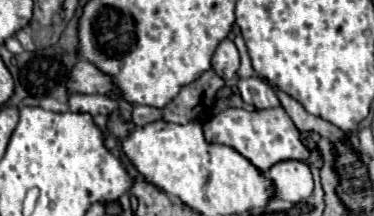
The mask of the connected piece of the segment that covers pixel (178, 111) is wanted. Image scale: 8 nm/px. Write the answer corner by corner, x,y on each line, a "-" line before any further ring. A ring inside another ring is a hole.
210,68
202,72
194,82
180,88
178,96
172,98
164,108
152,108
152,106
132,106
132,120
136,126
146,126
156,120
174,122
174,124
188,124
202,116
206,108
214,102
216,92
226,82

